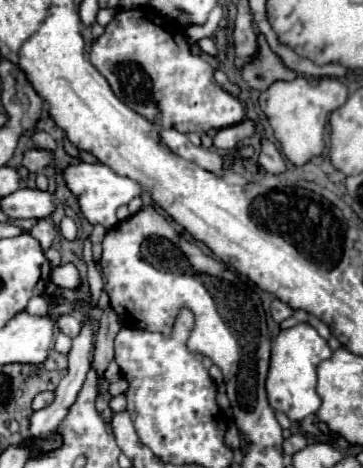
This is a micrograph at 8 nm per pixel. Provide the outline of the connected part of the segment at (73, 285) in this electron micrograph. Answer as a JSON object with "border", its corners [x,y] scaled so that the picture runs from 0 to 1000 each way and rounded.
{"border":[[[179,562],[179,566],[146,571],[140,605],[152,605],[157,613],[179,613],[179,618],[218,618],[229,596],[223,596],[223,583],[218,583],[212,566]]]}

